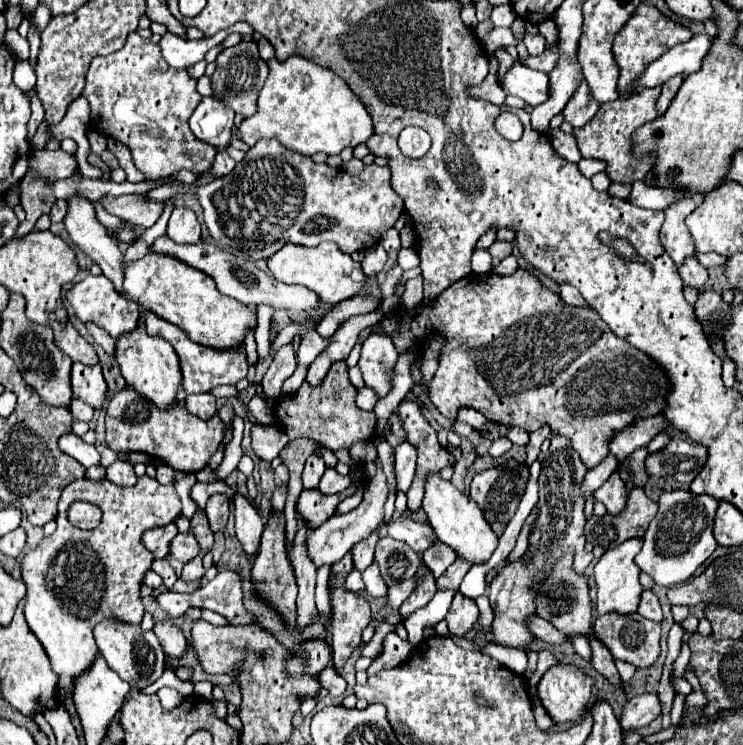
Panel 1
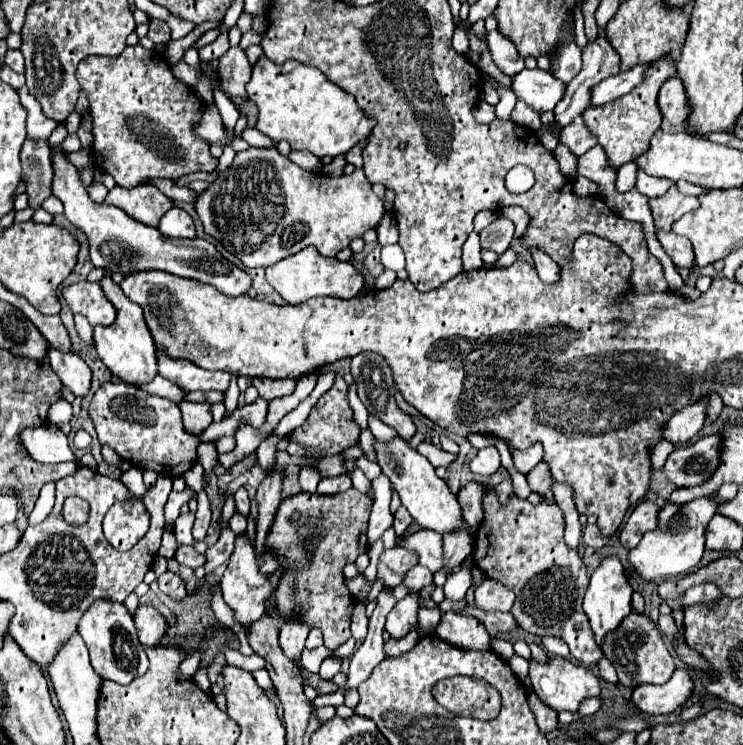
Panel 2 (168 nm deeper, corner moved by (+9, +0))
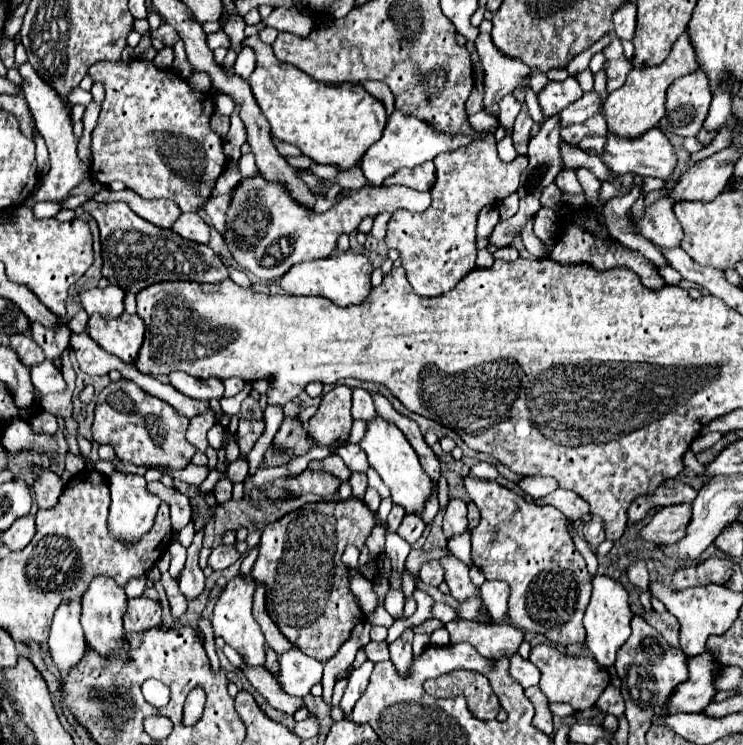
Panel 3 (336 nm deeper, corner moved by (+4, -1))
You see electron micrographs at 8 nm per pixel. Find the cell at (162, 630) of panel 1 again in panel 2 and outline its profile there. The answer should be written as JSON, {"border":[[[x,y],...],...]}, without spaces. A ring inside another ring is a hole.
{"border":[[[139,605],[135,615],[133,615],[133,621],[135,621],[135,627],[137,627],[139,641],[145,647],[153,647],[153,645],[161,643],[165,631],[167,631],[167,621],[155,607]]]}

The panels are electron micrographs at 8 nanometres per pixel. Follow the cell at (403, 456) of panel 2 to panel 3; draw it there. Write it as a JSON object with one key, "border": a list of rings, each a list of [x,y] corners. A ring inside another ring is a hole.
{"border":[[[378,416],[368,424],[368,430],[360,442],[360,448],[368,454],[370,466],[380,474],[384,484],[390,488],[392,502],[400,504],[410,514],[422,512],[426,506],[426,500],[430,500],[430,496],[434,494],[436,484],[422,470],[418,454],[414,452],[414,448],[410,448],[410,442],[406,440],[406,436],[398,428],[394,428],[394,424],[388,424]]]}

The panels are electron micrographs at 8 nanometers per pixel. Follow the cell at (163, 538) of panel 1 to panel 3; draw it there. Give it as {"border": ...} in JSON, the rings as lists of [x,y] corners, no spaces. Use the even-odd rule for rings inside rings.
{"border":[[[174,540],[174,542],[170,544],[168,552],[170,552],[170,556],[172,556],[172,562],[170,562],[170,570],[168,570],[168,572],[178,578],[178,572],[184,568],[184,562],[186,562],[186,548],[184,548],[178,540]]]}

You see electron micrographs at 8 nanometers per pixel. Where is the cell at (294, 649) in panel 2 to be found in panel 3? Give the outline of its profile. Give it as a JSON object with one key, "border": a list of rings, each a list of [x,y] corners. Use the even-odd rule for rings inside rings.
{"border":[[[296,646],[280,654],[280,686],[290,696],[302,698],[320,680],[322,680],[322,662],[314,660],[312,656],[306,656]]]}

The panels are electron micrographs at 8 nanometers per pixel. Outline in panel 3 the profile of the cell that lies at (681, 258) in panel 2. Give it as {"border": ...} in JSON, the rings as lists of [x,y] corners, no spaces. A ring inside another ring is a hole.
{"border":[[[662,198],[654,206],[648,206],[646,216],[634,222],[640,234],[660,248],[678,248],[682,244],[684,232],[672,212],[672,204],[668,198]]]}

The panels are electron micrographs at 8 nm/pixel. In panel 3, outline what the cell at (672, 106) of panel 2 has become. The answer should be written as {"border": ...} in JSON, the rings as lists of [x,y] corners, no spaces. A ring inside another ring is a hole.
{"border":[[[696,70],[696,74],[674,80],[666,94],[666,132],[678,136],[696,136],[708,116],[710,102],[712,92],[702,72]]]}

